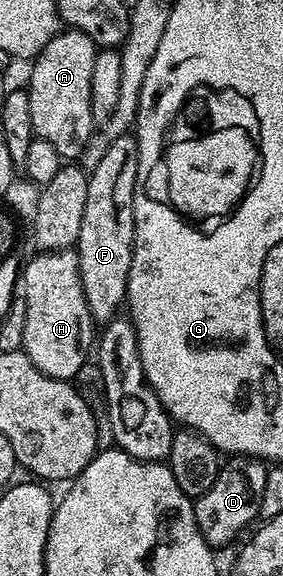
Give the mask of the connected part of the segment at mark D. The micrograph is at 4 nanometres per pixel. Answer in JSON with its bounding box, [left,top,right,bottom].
[194,456,267,550]

